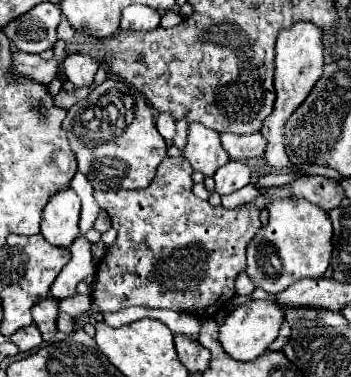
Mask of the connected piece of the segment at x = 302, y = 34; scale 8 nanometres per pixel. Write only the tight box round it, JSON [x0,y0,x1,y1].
[261,22,323,168]

